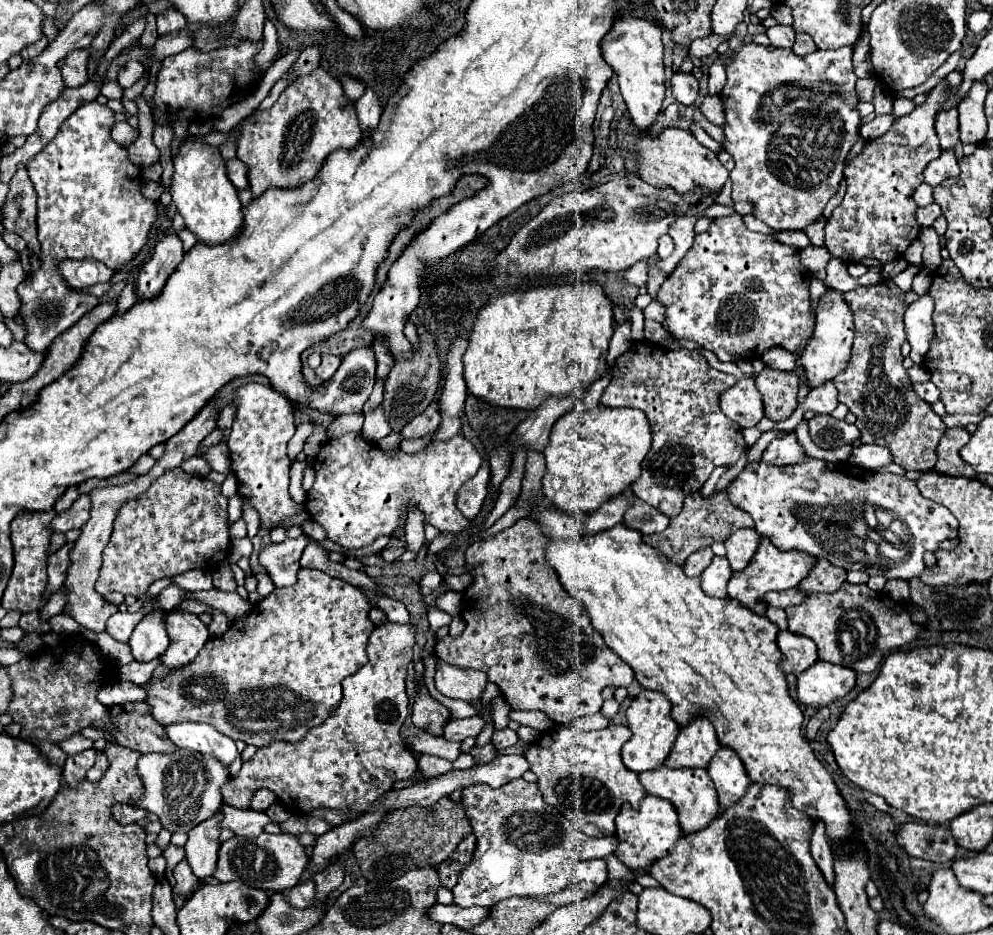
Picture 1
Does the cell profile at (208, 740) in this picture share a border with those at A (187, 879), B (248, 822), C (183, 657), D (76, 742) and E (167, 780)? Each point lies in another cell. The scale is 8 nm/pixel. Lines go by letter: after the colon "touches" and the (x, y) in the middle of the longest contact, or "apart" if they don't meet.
A: apart
B: apart
C: apart
D: apart
E: touches (205, 754)

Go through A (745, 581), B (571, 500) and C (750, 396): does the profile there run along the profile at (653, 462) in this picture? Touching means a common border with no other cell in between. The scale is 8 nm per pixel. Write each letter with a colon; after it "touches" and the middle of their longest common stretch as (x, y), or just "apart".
A: apart
B: touches (649, 428)
C: touches (723, 411)

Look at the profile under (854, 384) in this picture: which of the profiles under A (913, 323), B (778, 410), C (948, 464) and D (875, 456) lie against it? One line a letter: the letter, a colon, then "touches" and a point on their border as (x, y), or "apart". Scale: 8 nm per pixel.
A: touches (903, 317)
B: apart
C: touches (935, 449)
D: touches (881, 446)

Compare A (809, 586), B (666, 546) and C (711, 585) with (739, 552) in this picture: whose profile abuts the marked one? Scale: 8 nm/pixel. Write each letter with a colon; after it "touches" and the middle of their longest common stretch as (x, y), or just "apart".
A: apart
B: touches (738, 530)
C: touches (729, 564)

